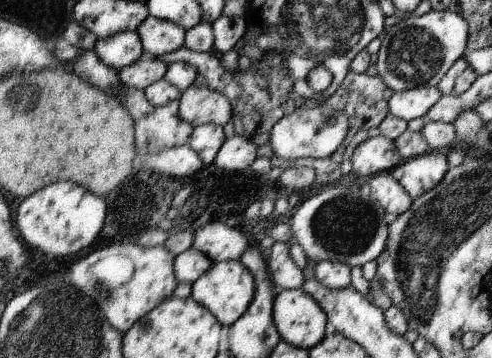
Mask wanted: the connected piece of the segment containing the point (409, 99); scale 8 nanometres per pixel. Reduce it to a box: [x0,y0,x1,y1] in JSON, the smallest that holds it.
[388,86,442,122]

